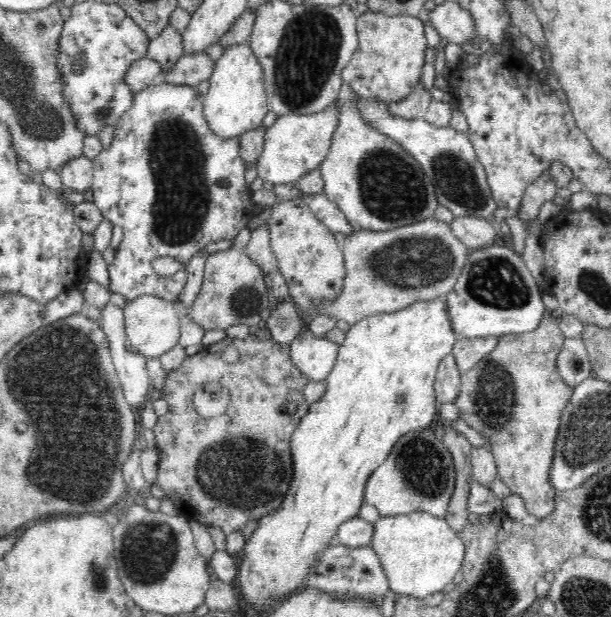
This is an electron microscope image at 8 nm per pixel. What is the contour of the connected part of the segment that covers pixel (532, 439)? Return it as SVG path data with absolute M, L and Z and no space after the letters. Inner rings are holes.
M545 309L544 316L542 320L540 320L540 326L536 327L534 330L520 334L510 333L497 337L497 343L494 345L494 348L461 377L460 391L458 392L458 396L453 400L454 406L458 408L458 418L464 420L464 422L468 424L468 428L474 428L474 430L488 442L487 451L493 458L494 465L497 468L498 478L502 480L502 484L510 490L512 496L517 496L522 500L527 513L536 520L549 518L554 514L554 510L556 510L556 501L554 500L556 500L558 492L554 489L552 481L550 481L550 472L552 472L556 440L560 428L561 412L573 393L573 387L566 383L566 380L558 371L557 361L560 350L562 350L564 344L565 336L559 328L557 316L558 312L546 311Z

